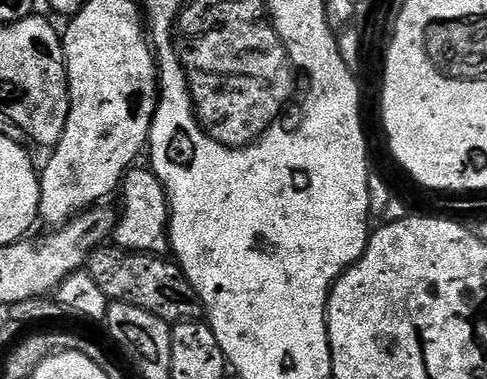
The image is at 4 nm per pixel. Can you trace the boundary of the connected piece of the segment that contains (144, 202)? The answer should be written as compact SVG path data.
M137 165L125 172L121 180L121 211L117 225L113 228L112 242L122 251L161 257L170 250L169 245L169 202L157 174L148 166Z

